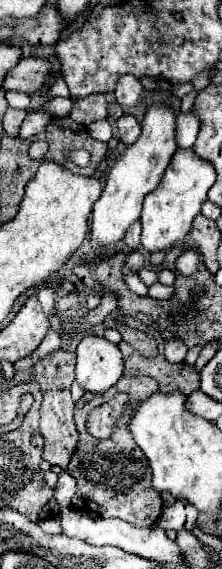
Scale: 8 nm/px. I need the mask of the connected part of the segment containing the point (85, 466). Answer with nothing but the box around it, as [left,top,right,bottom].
[67,376,161,528]

